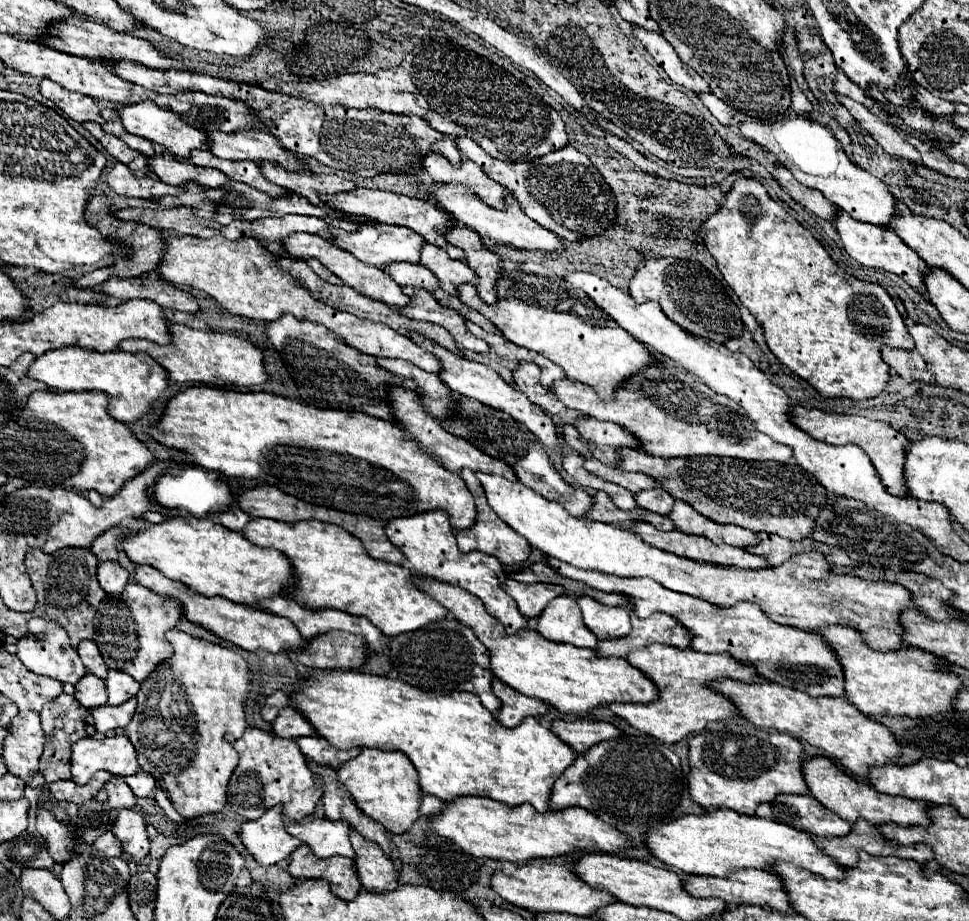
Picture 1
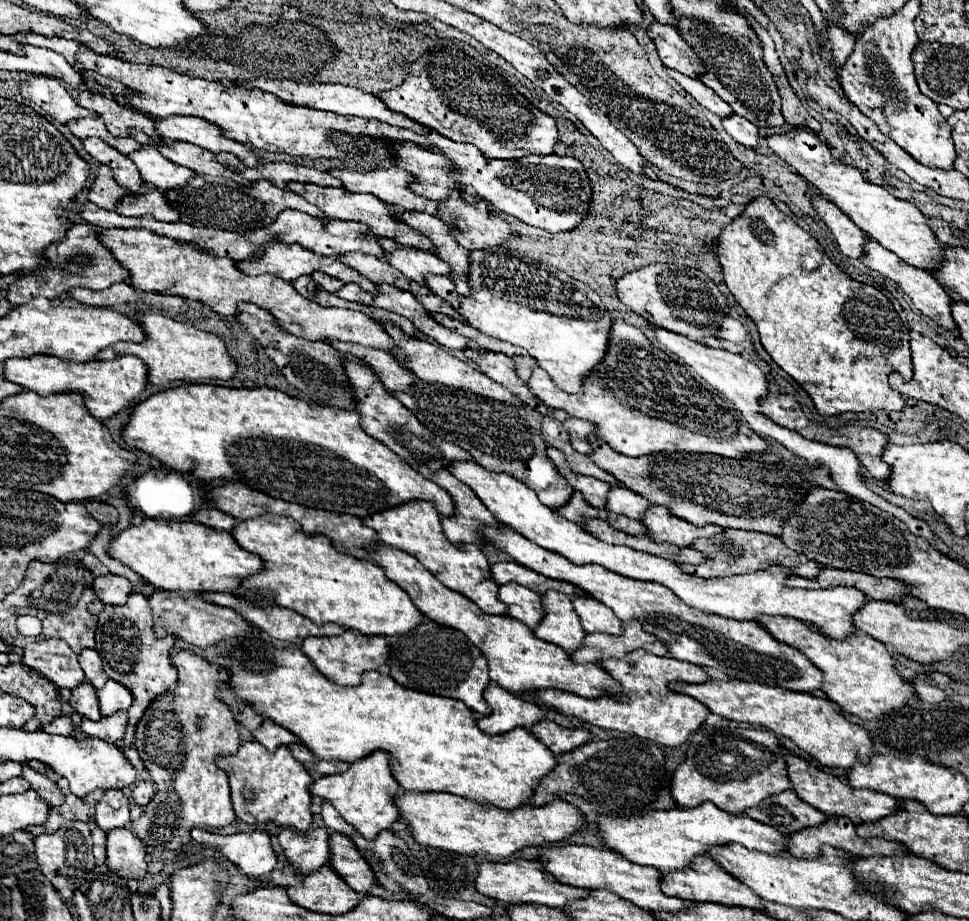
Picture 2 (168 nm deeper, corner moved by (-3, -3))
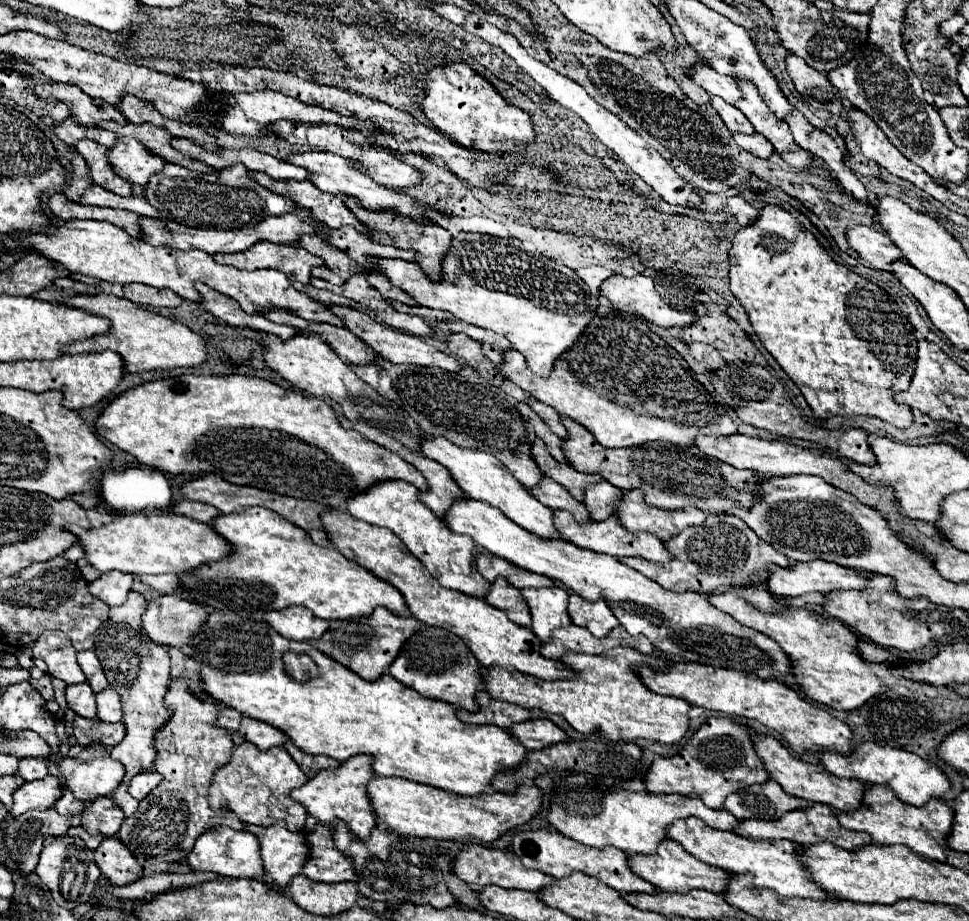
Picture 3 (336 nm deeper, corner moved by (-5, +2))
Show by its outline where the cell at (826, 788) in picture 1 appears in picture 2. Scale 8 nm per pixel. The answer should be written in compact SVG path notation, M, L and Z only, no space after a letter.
M782 748L782 756L786 760L786 768L788 768L788 778L792 782L792 790L798 794L800 800L808 802L810 806L814 806L816 810L828 814L828 816L846 816L850 818L854 824L862 824L862 822L876 822L878 818L884 818L884 816L890 816L896 812L896 798L888 796L888 794L882 794L882 792L874 792L874 790L868 790L868 788L852 788L848 786L846 782L838 780L836 776L832 774L826 774L824 770L816 768L814 764L790 754L788 750Z

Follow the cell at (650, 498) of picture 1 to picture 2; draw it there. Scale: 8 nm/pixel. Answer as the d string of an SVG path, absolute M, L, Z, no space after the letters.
M616 486L616 488L610 488L608 492L608 504L606 504L606 510L608 512L614 512L614 514L622 514L622 516L628 516L628 518L642 518L646 508L650 504L634 494L632 490L626 490L622 486Z

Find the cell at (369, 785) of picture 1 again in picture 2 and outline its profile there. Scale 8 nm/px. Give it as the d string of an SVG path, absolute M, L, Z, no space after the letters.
M374 752L362 760L350 764L350 768L342 774L322 776L312 782L310 794L330 802L340 816L352 824L366 840L374 840L380 830L390 830L390 826L400 818L398 808L392 804L394 794L400 790L396 780L390 774L390 760L386 752Z

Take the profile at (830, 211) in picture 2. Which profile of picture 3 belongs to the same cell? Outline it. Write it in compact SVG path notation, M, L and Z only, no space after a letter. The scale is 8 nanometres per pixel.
M854 225L846 231L848 245L872 267L890 271L890 263L896 259L902 259L900 249L892 245L886 233L876 231L866 225Z

